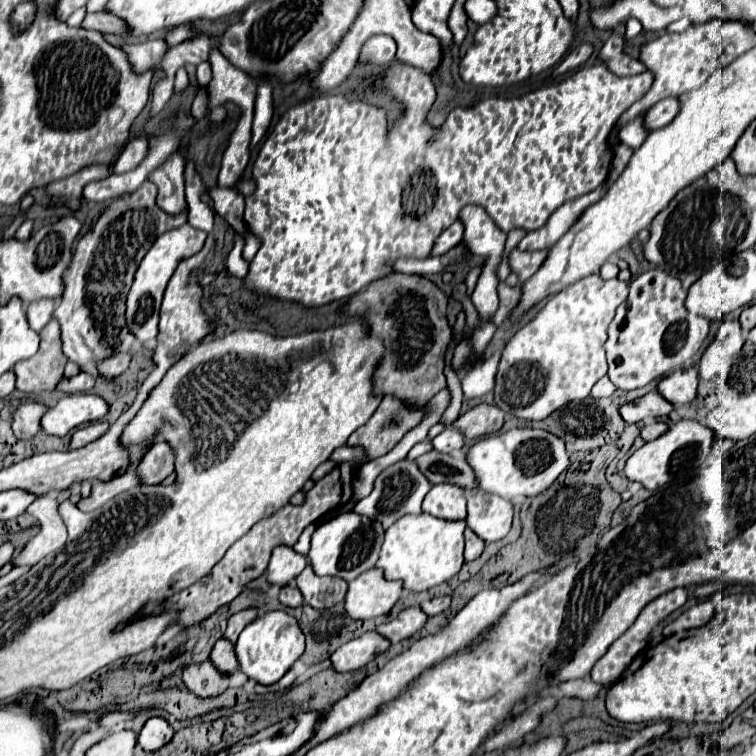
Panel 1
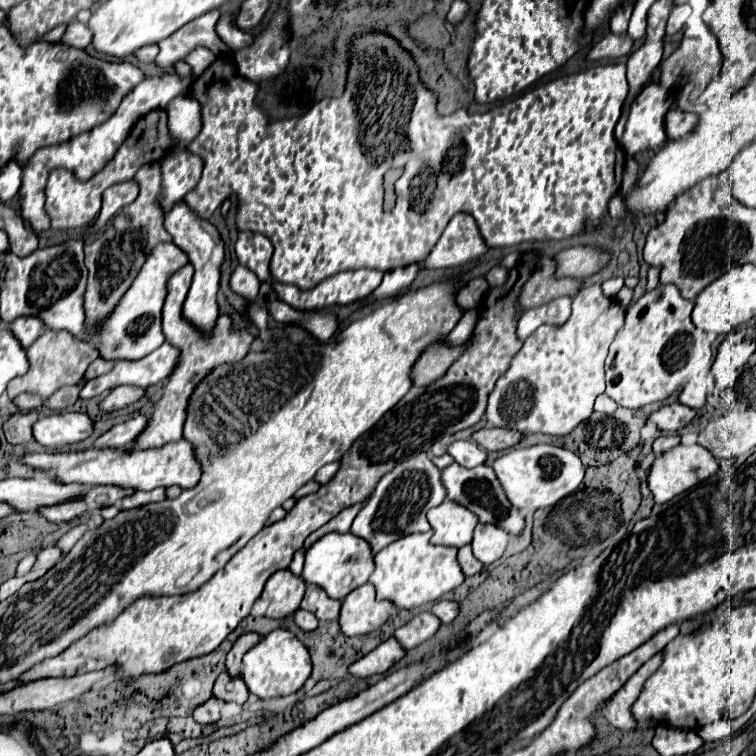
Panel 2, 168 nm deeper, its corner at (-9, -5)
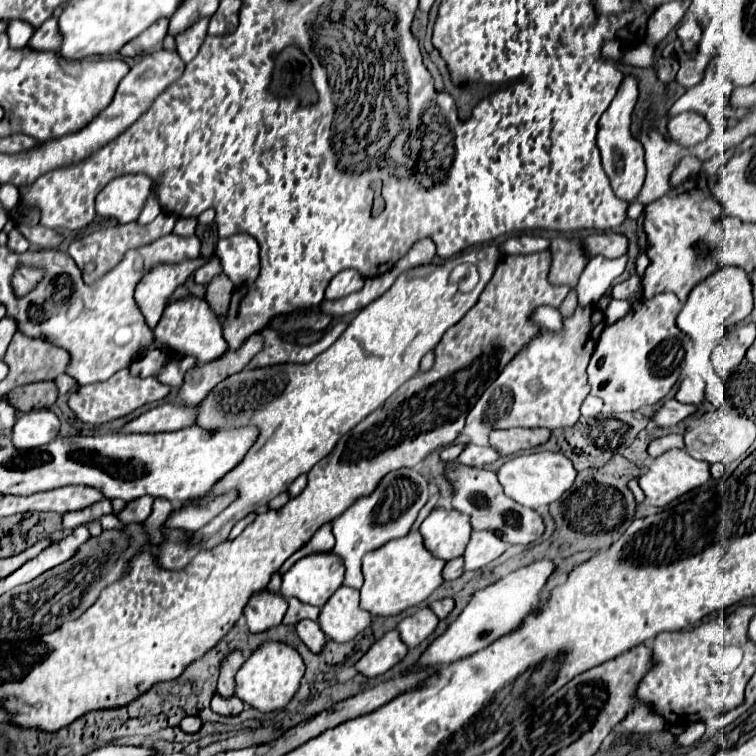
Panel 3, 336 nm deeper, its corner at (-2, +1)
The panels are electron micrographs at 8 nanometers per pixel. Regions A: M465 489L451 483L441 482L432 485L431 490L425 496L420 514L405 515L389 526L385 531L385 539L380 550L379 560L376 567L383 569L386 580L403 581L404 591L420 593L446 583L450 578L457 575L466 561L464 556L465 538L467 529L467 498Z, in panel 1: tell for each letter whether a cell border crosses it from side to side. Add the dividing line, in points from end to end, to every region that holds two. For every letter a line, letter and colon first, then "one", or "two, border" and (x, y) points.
A: two, border (421, 511), (445, 520), (465, 519)

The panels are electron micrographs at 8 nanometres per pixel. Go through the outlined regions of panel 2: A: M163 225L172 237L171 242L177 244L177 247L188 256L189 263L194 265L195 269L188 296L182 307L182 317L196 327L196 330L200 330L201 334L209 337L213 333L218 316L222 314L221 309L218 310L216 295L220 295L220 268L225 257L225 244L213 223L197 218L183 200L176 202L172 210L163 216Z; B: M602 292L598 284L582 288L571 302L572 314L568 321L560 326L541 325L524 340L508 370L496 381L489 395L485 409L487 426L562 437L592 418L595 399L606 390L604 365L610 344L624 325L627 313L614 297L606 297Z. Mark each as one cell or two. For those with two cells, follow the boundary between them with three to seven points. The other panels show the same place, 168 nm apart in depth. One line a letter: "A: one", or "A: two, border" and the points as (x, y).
A: one
B: one

